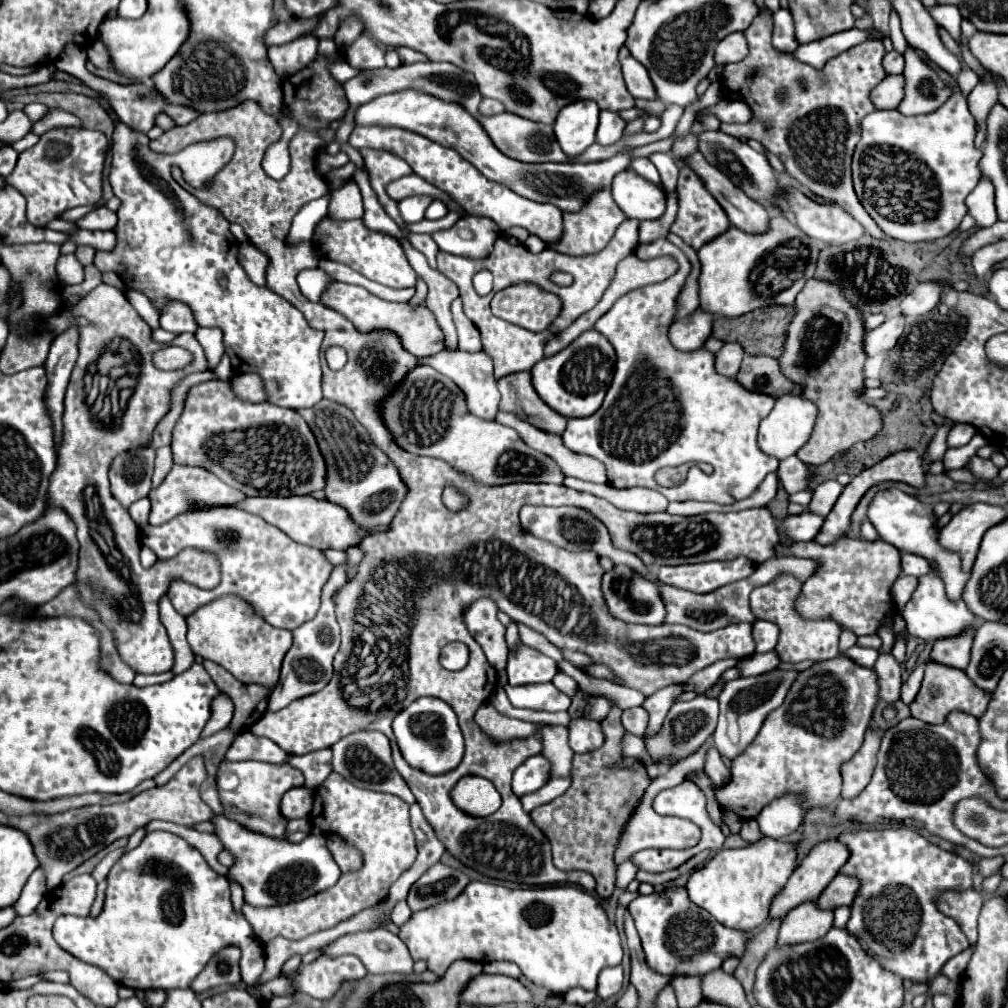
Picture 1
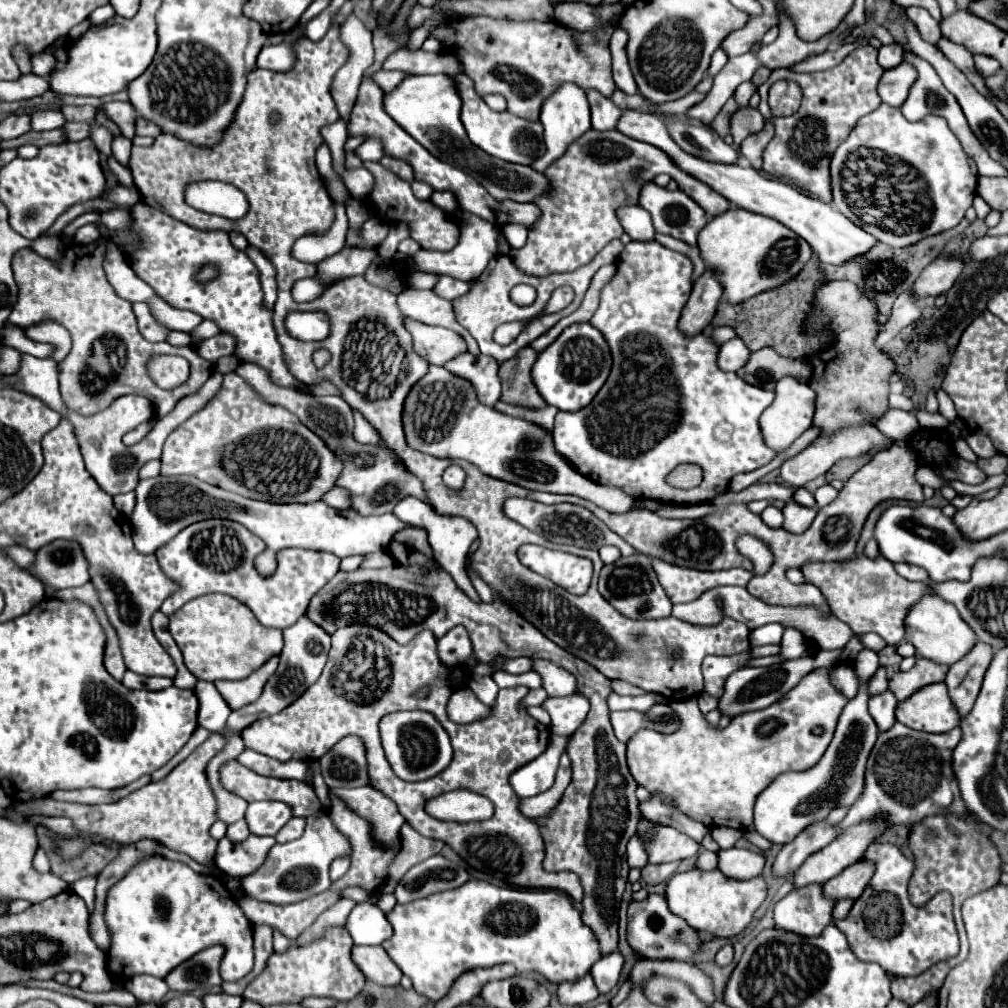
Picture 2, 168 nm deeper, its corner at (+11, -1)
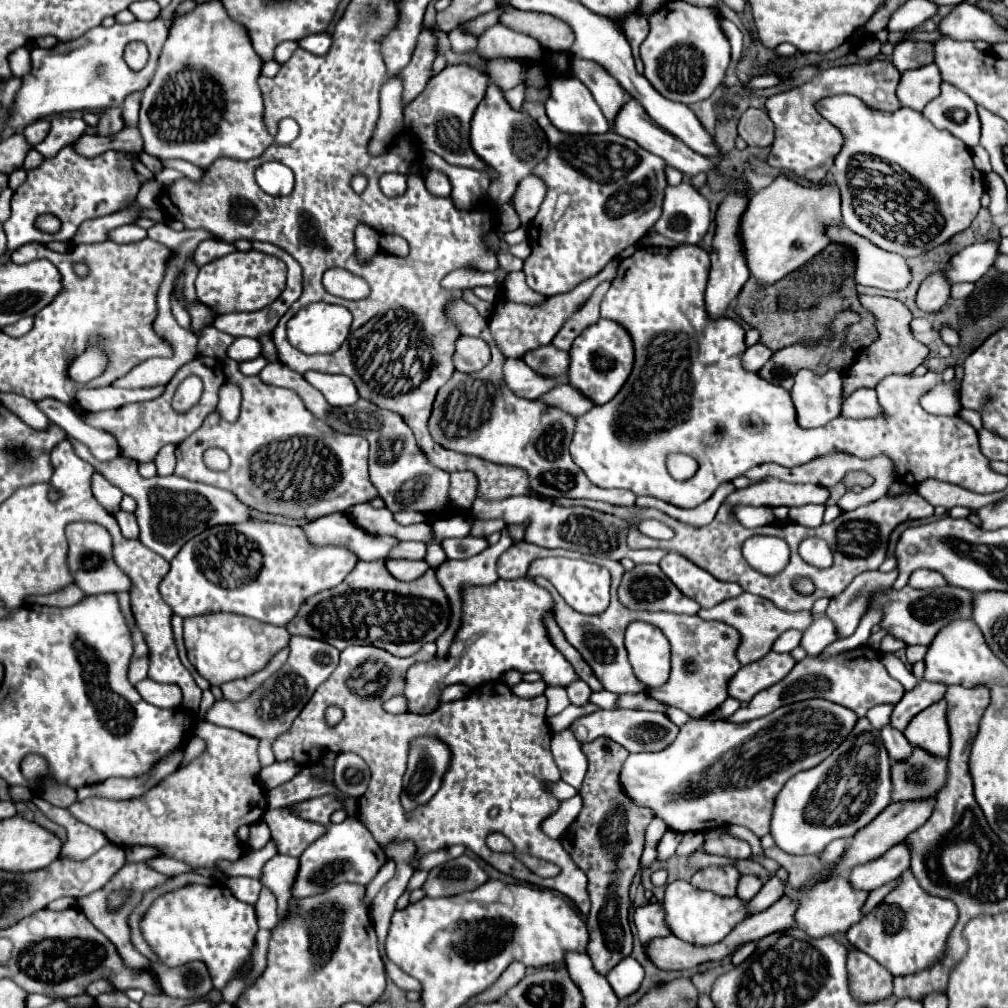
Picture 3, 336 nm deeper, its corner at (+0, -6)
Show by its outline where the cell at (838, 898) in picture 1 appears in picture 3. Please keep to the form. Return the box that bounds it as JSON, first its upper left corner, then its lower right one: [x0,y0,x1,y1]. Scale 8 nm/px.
[847,842,911,890]

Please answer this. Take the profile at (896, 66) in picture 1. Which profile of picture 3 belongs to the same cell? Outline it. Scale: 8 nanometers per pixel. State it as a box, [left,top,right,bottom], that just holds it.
[893,40,933,72]

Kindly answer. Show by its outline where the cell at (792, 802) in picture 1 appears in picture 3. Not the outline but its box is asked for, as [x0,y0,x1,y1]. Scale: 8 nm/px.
[771,718,891,854]

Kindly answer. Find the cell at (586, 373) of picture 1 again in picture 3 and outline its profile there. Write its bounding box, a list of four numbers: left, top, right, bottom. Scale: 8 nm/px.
[569,318,635,404]

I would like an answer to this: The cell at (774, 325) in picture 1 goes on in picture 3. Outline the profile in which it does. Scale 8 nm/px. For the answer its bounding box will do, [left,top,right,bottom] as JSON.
[735,244,877,350]

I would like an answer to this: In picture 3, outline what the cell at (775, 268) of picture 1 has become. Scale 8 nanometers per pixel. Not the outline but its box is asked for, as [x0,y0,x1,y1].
[741,176,841,284]

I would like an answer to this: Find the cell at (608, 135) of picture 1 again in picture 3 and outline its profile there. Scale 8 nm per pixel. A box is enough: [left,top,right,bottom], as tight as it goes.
[569,60,625,124]

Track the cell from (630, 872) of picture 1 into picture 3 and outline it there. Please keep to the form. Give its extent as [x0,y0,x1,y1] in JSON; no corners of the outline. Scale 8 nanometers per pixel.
[657,830,683,860]

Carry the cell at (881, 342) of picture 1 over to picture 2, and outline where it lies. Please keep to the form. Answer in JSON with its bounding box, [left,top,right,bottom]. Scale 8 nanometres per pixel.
[882,293,920,333]

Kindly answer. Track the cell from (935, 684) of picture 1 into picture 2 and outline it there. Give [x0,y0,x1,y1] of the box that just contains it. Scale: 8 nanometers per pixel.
[896,683,960,733]

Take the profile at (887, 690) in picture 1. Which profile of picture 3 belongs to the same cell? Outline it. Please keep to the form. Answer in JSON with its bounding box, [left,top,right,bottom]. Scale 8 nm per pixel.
[881,726,913,762]

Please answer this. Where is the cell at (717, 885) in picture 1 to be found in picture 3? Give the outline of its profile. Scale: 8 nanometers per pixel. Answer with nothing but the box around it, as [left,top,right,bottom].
[663,882,747,946]

